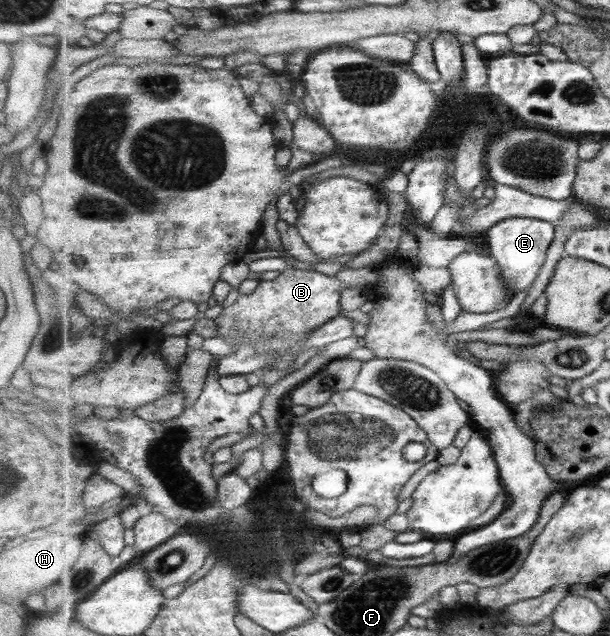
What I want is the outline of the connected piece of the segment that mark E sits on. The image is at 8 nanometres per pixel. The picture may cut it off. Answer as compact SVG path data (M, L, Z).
M508 218L498 222L485 234L485 246L500 264L510 295L528 290L537 278L548 257L548 250L555 241L555 224L536 218Z

